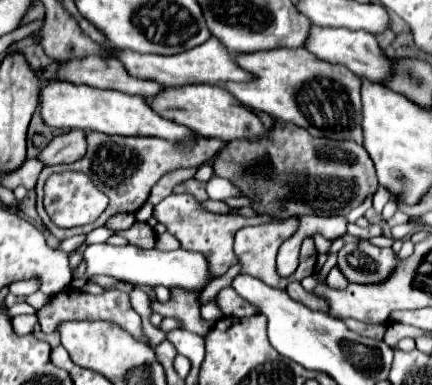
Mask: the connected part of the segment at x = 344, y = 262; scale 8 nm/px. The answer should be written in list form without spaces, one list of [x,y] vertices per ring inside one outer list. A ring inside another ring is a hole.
[[[368,240],[348,242],[338,252],[338,268],[342,274],[356,284],[382,282],[394,270],[394,256],[410,256],[414,244],[410,240],[402,242],[402,250],[392,252],[392,248],[378,248]]]

